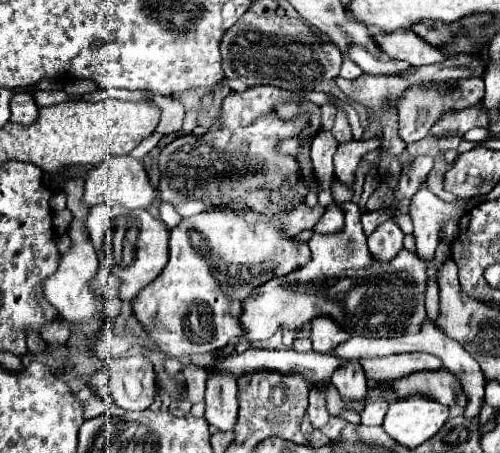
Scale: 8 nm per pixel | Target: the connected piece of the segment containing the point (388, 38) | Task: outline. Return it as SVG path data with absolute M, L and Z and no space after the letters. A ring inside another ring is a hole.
M404 29L392 31L392 33L378 31L378 33L374 33L374 41L380 43L380 49L388 57L398 59L398 61L406 61L414 67L436 63L446 57L438 47L428 45L414 31L404 31Z

